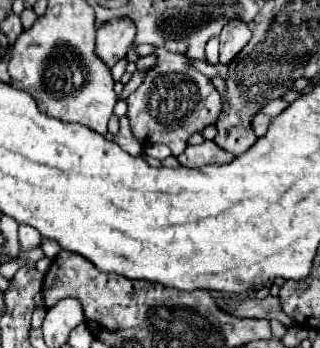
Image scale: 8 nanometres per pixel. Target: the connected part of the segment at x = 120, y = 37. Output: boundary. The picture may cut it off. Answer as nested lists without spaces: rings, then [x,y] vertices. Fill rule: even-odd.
[[[112,20],[110,24],[102,24],[96,32],[96,54],[106,62],[106,66],[114,66],[134,44],[134,24],[130,20]]]

